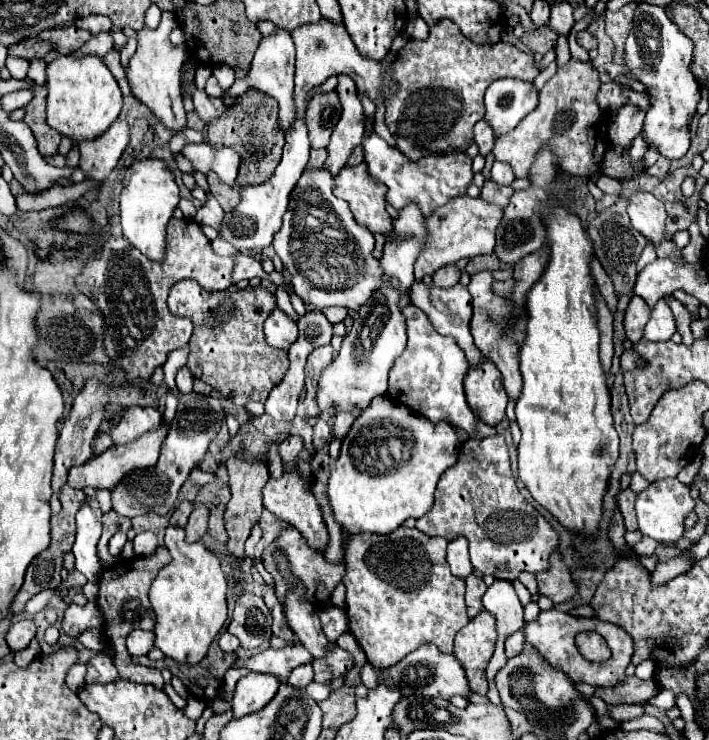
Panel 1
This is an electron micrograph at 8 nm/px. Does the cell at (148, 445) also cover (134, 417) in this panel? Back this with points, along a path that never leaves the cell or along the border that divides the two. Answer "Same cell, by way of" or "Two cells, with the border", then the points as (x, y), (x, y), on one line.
Two cells, with the border (114, 445), (125, 445), (140, 439), (142, 435), (145, 435), (145, 432), (160, 427), (162, 417)

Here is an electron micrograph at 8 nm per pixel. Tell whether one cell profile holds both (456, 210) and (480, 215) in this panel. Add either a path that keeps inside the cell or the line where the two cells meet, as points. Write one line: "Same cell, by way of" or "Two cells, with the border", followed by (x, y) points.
Same cell, by way of (477, 211)

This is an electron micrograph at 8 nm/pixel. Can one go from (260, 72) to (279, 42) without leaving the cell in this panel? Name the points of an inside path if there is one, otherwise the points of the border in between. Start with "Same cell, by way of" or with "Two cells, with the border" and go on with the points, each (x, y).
Same cell, by way of (270, 57)

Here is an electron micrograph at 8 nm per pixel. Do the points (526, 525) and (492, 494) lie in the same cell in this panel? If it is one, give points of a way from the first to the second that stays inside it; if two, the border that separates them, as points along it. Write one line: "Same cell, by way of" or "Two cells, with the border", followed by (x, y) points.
Same cell, by way of (501, 516)

